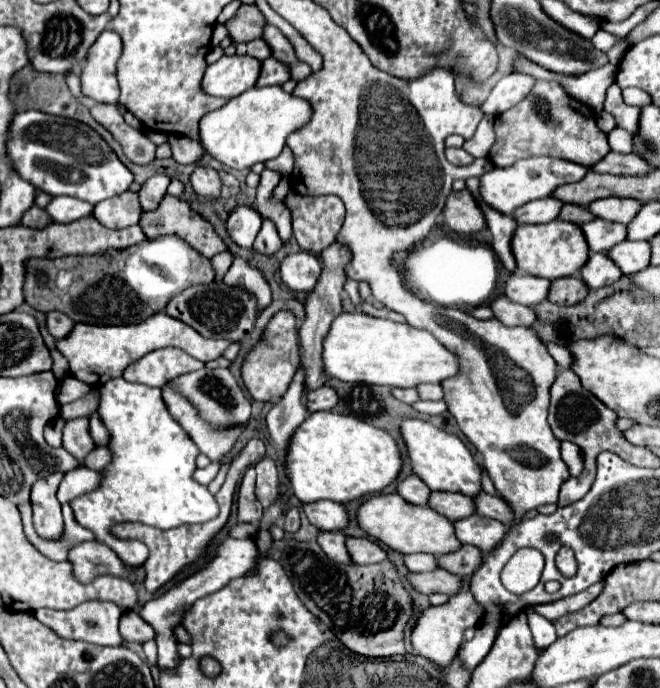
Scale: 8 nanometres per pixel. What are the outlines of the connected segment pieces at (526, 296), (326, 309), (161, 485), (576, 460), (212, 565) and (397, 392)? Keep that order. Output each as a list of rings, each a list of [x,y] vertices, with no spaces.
[[[512,274],[506,280],[504,294],[516,304],[534,306],[548,296],[548,288],[550,288],[550,280],[546,278],[538,278],[530,274]]]
[[[334,242],[332,246],[328,246],[326,250],[322,250],[320,254],[320,260],[322,260],[322,274],[318,278],[318,284],[314,286],[314,290],[308,294],[306,298],[306,304],[304,304],[304,310],[306,310],[306,320],[302,322],[300,326],[300,346],[302,346],[302,360],[304,360],[304,366],[306,366],[306,388],[312,390],[312,388],[320,388],[324,386],[326,382],[326,376],[324,372],[320,372],[320,342],[322,338],[326,336],[328,328],[330,328],[330,322],[342,312],[342,304],[340,304],[340,294],[344,290],[344,284],[348,280],[346,276],[346,266],[348,262],[352,260],[352,252],[348,250],[348,246],[344,244],[338,244]]]
[[[116,378],[116,380],[108,380],[108,384],[104,384],[100,388],[100,396],[102,398],[100,398],[98,416],[104,422],[106,430],[110,432],[108,448],[110,448],[112,460],[104,470],[100,470],[98,488],[74,498],[70,502],[70,506],[74,510],[78,524],[92,530],[96,534],[96,540],[106,544],[108,548],[112,548],[124,564],[142,566],[148,558],[148,546],[138,540],[122,540],[122,538],[114,536],[112,534],[114,524],[140,522],[146,526],[168,530],[168,528],[176,528],[176,526],[184,526],[184,524],[198,524],[198,522],[212,520],[218,514],[218,504],[216,504],[214,496],[208,492],[208,488],[194,480],[196,458],[198,458],[200,450],[194,444],[194,440],[186,434],[186,430],[170,416],[160,388],[152,388],[152,386],[144,386],[144,384],[130,384],[122,378]]]
[[[562,442],[560,444],[560,452],[562,452],[562,460],[568,464],[570,468],[570,474],[572,476],[578,476],[584,468],[584,462],[582,462],[582,452],[580,448],[576,448],[576,444],[572,442]]]
[[[224,538],[218,542],[216,550],[214,550],[214,556],[200,568],[196,570],[194,574],[190,574],[188,578],[180,580],[178,584],[174,584],[170,590],[166,590],[162,596],[156,596],[152,600],[148,600],[142,608],[140,608],[140,616],[156,628],[156,632],[160,632],[160,636],[156,636],[156,644],[158,644],[158,668],[168,668],[168,666],[176,666],[180,656],[176,652],[176,638],[172,634],[172,626],[180,624],[180,616],[182,616],[182,610],[188,610],[190,604],[194,604],[198,598],[210,594],[210,592],[216,592],[220,590],[224,584],[228,584],[228,580],[232,578],[238,578],[238,576],[244,576],[252,564],[256,564],[260,552],[256,548],[256,540],[252,538],[242,538],[242,540],[236,540],[236,538]]]
[[[392,388],[394,398],[406,402],[406,404],[414,404],[418,400],[418,392],[416,388]]]

